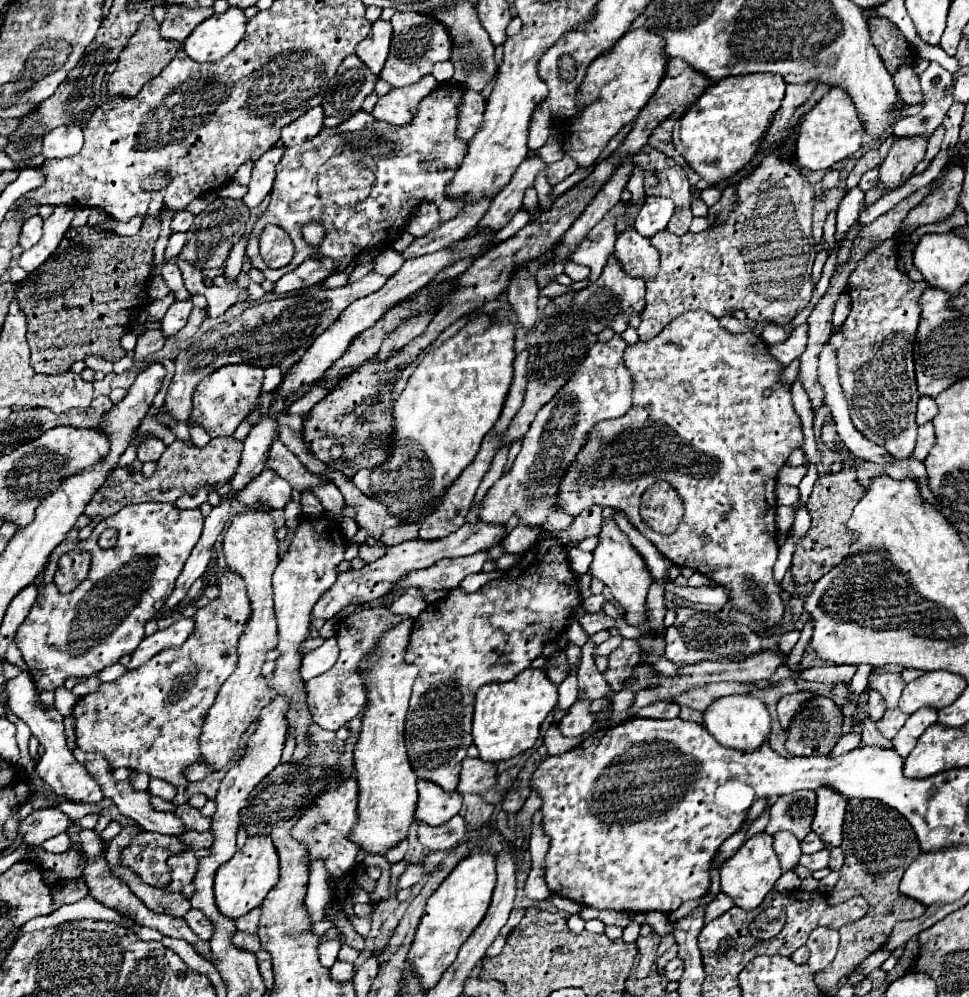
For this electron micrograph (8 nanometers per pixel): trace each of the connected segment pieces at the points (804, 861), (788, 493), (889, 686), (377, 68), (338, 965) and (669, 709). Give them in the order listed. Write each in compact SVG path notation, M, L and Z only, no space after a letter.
M821 849L813 855L801 855L801 859L799 859L799 865L809 867L811 871L823 869L823 867L827 867L827 863L829 863L829 849Z
M777 485L775 497L777 505L795 505L799 501L799 489L788 485Z
M873 673L869 677L869 687L883 695L887 707L895 707L901 697L901 691L905 689L905 681L901 679L901 673Z
M375 21L373 29L369 33L367 39L363 39L357 45L357 57L363 59L363 63L373 71L373 73L381 73L385 59L389 55L389 45L391 45L391 37L393 37L393 27L389 21Z
M335 961L335 965L331 967L331 975L337 981L351 981L355 973L355 965L353 963L343 963L343 961Z
M657 701L645 707L641 713L637 711L635 717L643 719L675 719L679 715L679 705L673 701Z

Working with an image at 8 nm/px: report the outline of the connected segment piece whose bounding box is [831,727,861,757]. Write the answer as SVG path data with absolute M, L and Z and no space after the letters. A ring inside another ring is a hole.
M853 727L849 733L845 733L845 735L839 739L839 743L835 745L835 749L831 751L831 757L849 753L849 751L855 749L859 743L861 743L861 727Z

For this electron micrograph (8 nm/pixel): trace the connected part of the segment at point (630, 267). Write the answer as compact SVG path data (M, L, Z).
M629 227L617 237L615 259L619 259L629 277L639 277L645 281L657 277L659 271L657 249L651 245L647 237L639 235L633 227Z

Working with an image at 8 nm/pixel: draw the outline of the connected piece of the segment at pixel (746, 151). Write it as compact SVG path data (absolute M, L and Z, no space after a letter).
M741 75L711 85L673 129L673 145L695 173L717 185L741 171L759 151L773 115L781 107L787 83L779 75Z

